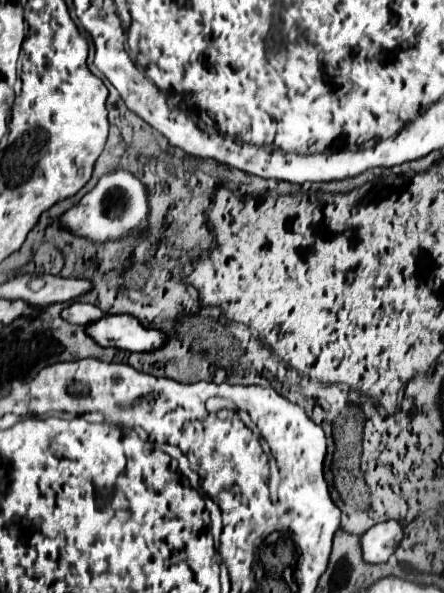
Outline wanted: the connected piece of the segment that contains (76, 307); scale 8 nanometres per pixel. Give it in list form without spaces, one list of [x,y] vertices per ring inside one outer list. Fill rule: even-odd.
[[[73,302],[69,308],[63,310],[63,320],[71,322],[71,324],[91,324],[99,318],[105,316],[105,312],[93,304],[85,304],[85,302]]]

